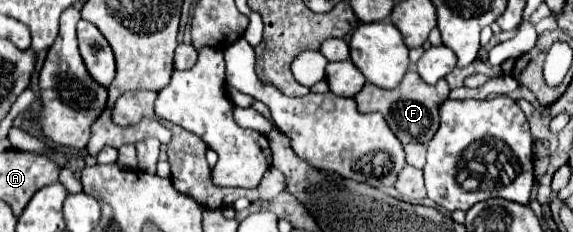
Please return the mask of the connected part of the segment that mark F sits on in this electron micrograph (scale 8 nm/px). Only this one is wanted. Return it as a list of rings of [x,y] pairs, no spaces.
[[[409,70],[397,88],[383,90],[379,86],[365,84],[363,90],[355,96],[355,100],[357,100],[359,112],[381,112],[389,128],[393,130],[393,134],[403,144],[409,144],[409,142],[427,144],[439,128],[439,106],[447,100],[447,96],[449,96],[447,80],[439,80],[435,86],[429,86],[421,80],[421,76],[415,70]]]

